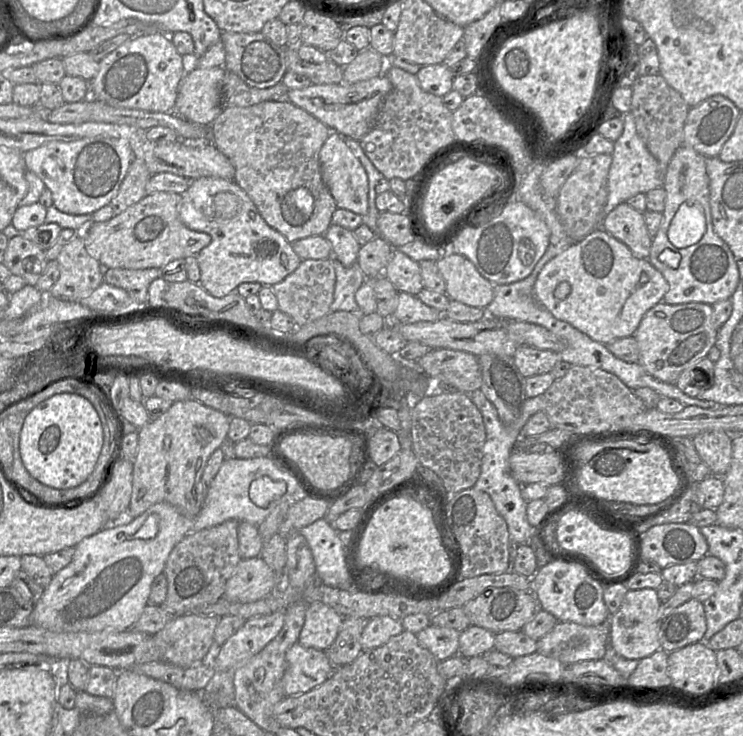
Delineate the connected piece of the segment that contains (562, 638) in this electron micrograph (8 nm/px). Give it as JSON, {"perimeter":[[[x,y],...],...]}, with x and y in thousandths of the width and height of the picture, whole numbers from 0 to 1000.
{"perimeter":[[[820,842],[803,851],[752,845],[727,870],[723,886],[756,902],[810,895],[817,886]]]}

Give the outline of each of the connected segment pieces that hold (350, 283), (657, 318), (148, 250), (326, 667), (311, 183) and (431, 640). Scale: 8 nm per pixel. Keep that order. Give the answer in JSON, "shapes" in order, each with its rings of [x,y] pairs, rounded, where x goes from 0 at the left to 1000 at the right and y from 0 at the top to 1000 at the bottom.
{"shapes":[[[[444,349],[451,365],[452,385],[450,404],[444,414],[444,423],[468,423],[483,425],[483,417],[478,408],[478,398],[491,383],[493,376],[480,356],[474,361],[463,361],[454,351]]],[[[887,410],[873,420],[855,452],[860,471],[860,495],[879,512],[910,520],[917,507],[952,485],[964,467],[966,446],[960,439],[960,417],[949,412],[900,414]]],[[[207,261],[145,300],[121,303],[109,315],[118,345],[140,364],[164,365],[218,365],[233,353],[265,348],[285,323],[248,306],[240,289],[242,272],[241,262]]],[[[398,872],[385,886],[382,946],[409,943],[436,928],[448,913],[450,905],[437,885]]],[[[354,137],[332,145],[301,144],[284,171],[285,196],[289,197],[299,209],[308,215],[316,228],[315,246],[335,265],[349,289],[362,307],[377,315],[390,330],[416,321],[437,318],[447,304],[447,292],[454,284],[454,280],[432,236],[431,205],[444,183],[444,175],[436,167],[390,137]]],[[[579,848],[560,864],[565,876],[577,883],[590,898],[616,889],[618,857]]]]}

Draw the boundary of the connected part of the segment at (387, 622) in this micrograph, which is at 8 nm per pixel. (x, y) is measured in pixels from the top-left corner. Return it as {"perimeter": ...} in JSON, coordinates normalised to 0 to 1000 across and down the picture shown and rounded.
{"perimeter":[[[525,837],[499,840],[486,864],[487,886],[520,875],[525,867],[544,857],[540,841]]]}

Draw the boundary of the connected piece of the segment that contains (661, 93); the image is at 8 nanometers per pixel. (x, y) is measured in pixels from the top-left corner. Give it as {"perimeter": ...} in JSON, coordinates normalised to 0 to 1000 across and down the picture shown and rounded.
{"perimeter":[[[888,101],[860,103],[849,120],[848,152],[857,181],[895,234],[908,205],[919,196],[921,170],[929,145]]]}

